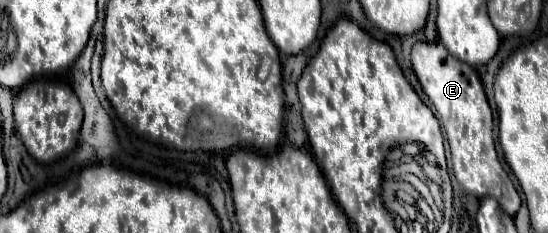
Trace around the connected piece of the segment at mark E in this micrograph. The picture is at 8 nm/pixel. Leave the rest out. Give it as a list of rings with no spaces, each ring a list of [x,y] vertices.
[[[429,41],[413,45],[411,63],[425,95],[433,103],[447,133],[455,179],[469,195],[475,195],[479,199],[487,195],[495,197],[503,211],[513,217],[519,211],[521,197],[497,157],[493,141],[493,113],[477,71],[471,69],[471,65],[463,65],[463,61],[451,57],[451,53],[447,53],[441,43]]]

